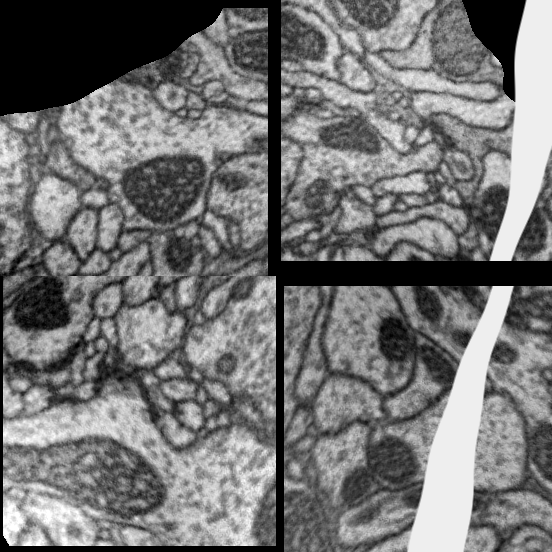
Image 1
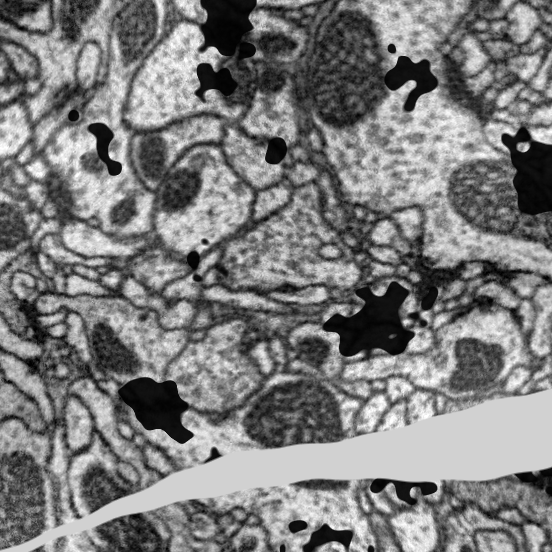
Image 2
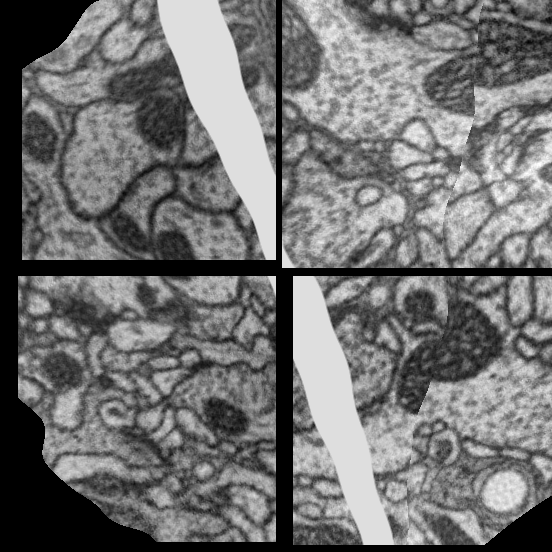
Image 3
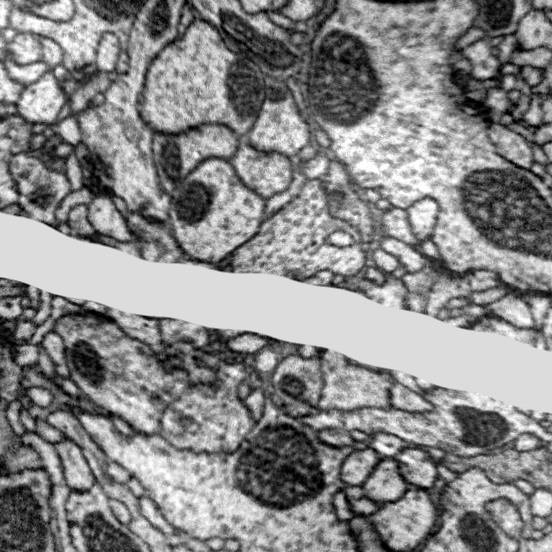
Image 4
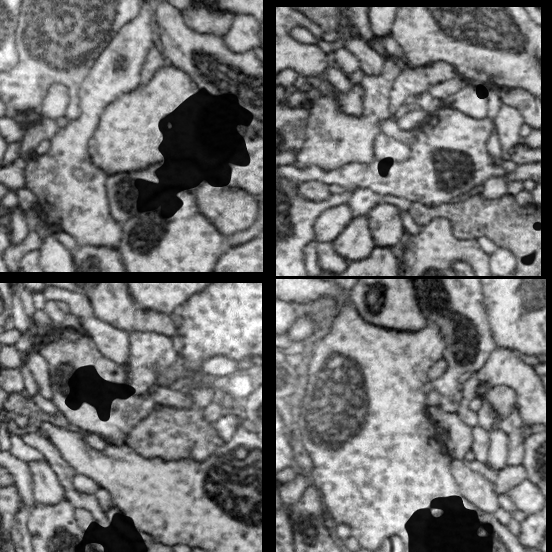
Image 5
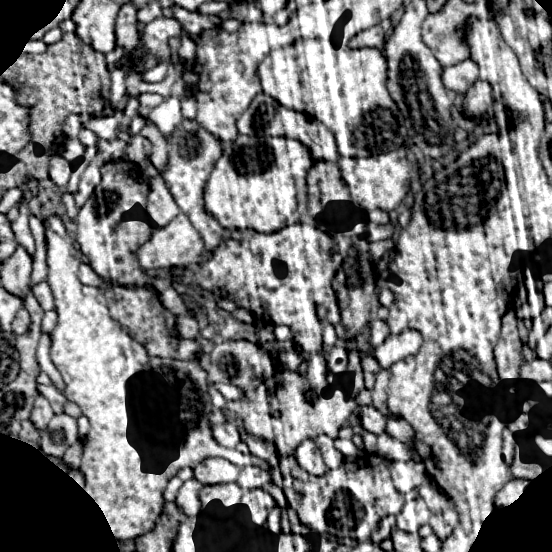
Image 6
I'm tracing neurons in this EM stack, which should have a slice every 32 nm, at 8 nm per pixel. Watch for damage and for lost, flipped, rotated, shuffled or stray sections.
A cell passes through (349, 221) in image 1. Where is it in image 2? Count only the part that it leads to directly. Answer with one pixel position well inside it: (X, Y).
(152, 266)

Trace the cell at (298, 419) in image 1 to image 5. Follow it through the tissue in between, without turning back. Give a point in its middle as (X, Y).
(291, 492)

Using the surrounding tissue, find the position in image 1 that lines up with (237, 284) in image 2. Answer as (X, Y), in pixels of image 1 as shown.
(286, 246)

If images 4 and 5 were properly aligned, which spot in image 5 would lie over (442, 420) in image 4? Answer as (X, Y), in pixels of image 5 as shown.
(415, 165)

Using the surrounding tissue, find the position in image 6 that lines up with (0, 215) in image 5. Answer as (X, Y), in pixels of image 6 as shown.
(156, 46)

